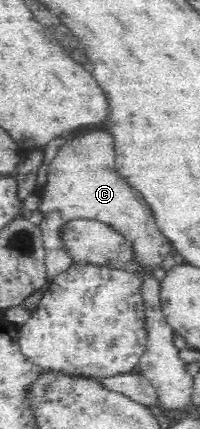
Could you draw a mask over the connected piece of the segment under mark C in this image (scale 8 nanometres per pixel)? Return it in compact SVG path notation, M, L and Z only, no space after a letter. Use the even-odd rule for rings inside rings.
M97 130L85 133L85 136L69 144L63 144L59 148L59 154L49 166L49 178L41 192L41 204L38 208L43 215L38 227L42 232L46 255L46 283L43 288L22 302L21 306L28 311L36 310L39 300L55 276L76 263L73 261L70 249L66 247L63 236L63 228L71 220L98 219L99 222L113 227L125 241L131 242L132 262L136 266L152 270L161 266L165 256L173 254L171 242L159 230L145 200L139 196L139 192L135 192L135 188L127 186L127 182L113 168L115 168L115 148L113 148L113 138L107 132Z

